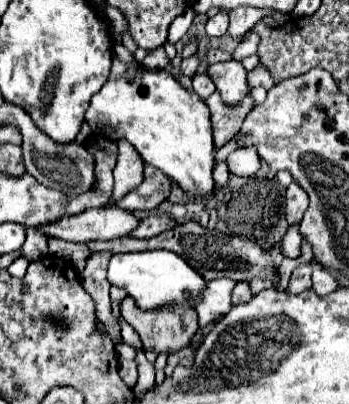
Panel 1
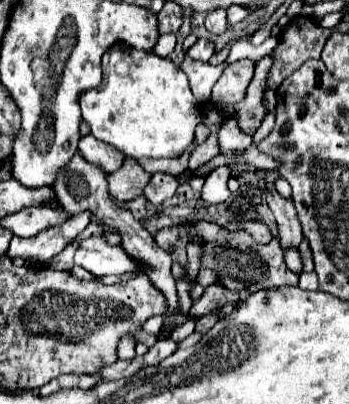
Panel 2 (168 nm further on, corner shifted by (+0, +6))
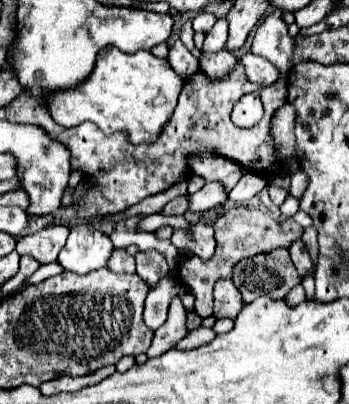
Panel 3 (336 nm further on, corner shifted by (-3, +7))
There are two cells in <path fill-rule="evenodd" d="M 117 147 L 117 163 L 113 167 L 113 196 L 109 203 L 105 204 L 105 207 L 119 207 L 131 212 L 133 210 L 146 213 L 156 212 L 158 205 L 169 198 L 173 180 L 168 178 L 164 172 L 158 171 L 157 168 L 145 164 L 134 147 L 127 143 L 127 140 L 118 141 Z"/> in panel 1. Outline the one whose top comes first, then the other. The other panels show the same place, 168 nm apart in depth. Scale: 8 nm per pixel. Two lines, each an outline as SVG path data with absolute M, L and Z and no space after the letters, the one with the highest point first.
M127 140L117 142L117 163L113 167L113 196L105 207L117 207L117 203L127 192L132 192L144 181L145 163L138 152L127 143Z
M145 164L144 181L132 192L127 192L127 195L118 201L117 207L131 212L133 210L146 213L156 212L158 205L169 198L172 182L173 180L168 178L164 172Z

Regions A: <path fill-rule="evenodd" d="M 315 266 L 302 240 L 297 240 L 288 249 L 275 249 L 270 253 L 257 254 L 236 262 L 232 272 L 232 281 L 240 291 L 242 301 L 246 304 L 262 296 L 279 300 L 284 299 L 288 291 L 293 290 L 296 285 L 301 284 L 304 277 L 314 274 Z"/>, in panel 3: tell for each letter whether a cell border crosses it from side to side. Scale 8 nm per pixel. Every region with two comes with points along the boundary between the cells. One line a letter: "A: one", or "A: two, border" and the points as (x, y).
A: two, border (288, 249), (292, 265), (302, 279)

